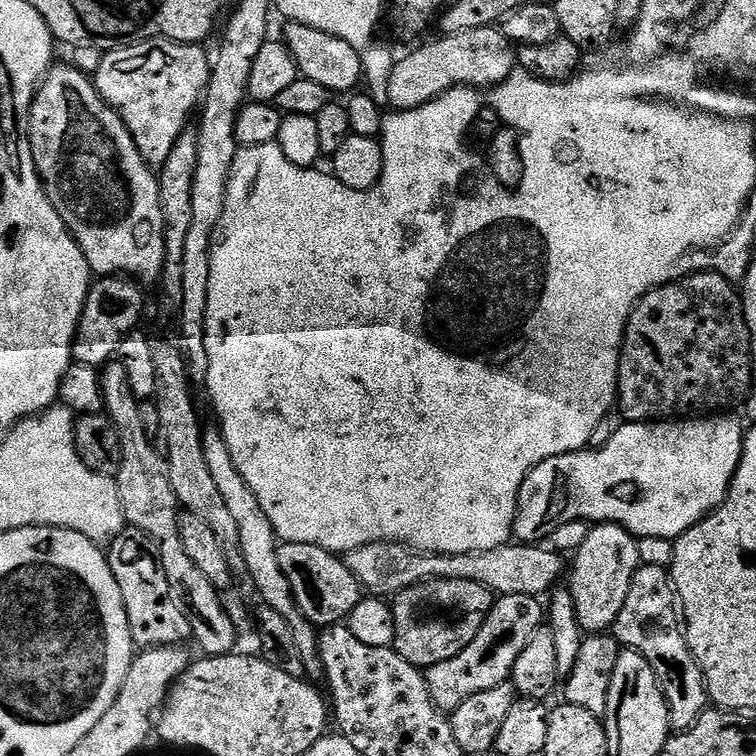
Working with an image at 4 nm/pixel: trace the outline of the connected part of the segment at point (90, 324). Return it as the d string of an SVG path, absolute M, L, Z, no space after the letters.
M105 276L97 279L88 289L88 297L78 322L76 337L72 343L72 359L77 364L84 364L97 370L103 369L119 353L122 342L141 327L140 319L144 316L144 292L135 279L122 276Z

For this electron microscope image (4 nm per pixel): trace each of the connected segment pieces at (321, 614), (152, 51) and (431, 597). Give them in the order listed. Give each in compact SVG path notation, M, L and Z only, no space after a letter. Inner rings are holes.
M284 542L278 547L278 566L282 566L282 574L290 581L290 590L294 590L294 598L298 602L298 610L309 622L315 624L317 629L331 628L333 624L347 621L348 617L362 599L362 589L358 578L344 565L343 559L337 553L327 552L325 548L310 546L306 542Z
M146 40L129 48L113 48L103 53L94 83L100 97L120 115L134 138L142 158L159 170L174 150L174 142L189 127L192 111L197 111L208 88L210 56L199 44L177 44L175 40Z
M423 580L420 584L410 586L398 593L391 601L394 618L394 638L392 644L396 652L406 658L415 668L426 670L438 662L446 662L446 658L454 658L454 654L462 654L470 642L474 642L474 634L482 630L482 622L490 614L494 603L494 594L486 586L469 580Z

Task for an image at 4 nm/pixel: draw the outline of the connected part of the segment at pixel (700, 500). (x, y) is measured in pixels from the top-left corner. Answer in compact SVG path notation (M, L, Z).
M736 414L673 418L667 422L624 422L606 446L546 458L546 462L533 468L518 498L515 539L522 544L539 545L560 526L585 521L593 525L616 524L637 538L649 536L675 541L724 503L744 453L745 435L746 424Z

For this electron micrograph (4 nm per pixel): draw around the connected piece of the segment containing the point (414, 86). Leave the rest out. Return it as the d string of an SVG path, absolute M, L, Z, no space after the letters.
M499 27L464 30L462 34L441 35L439 39L429 44L421 43L416 46L421 48L397 59L390 74L388 91L388 104L393 109L405 112L420 108L451 88L494 88L517 71L517 49L503 36Z

